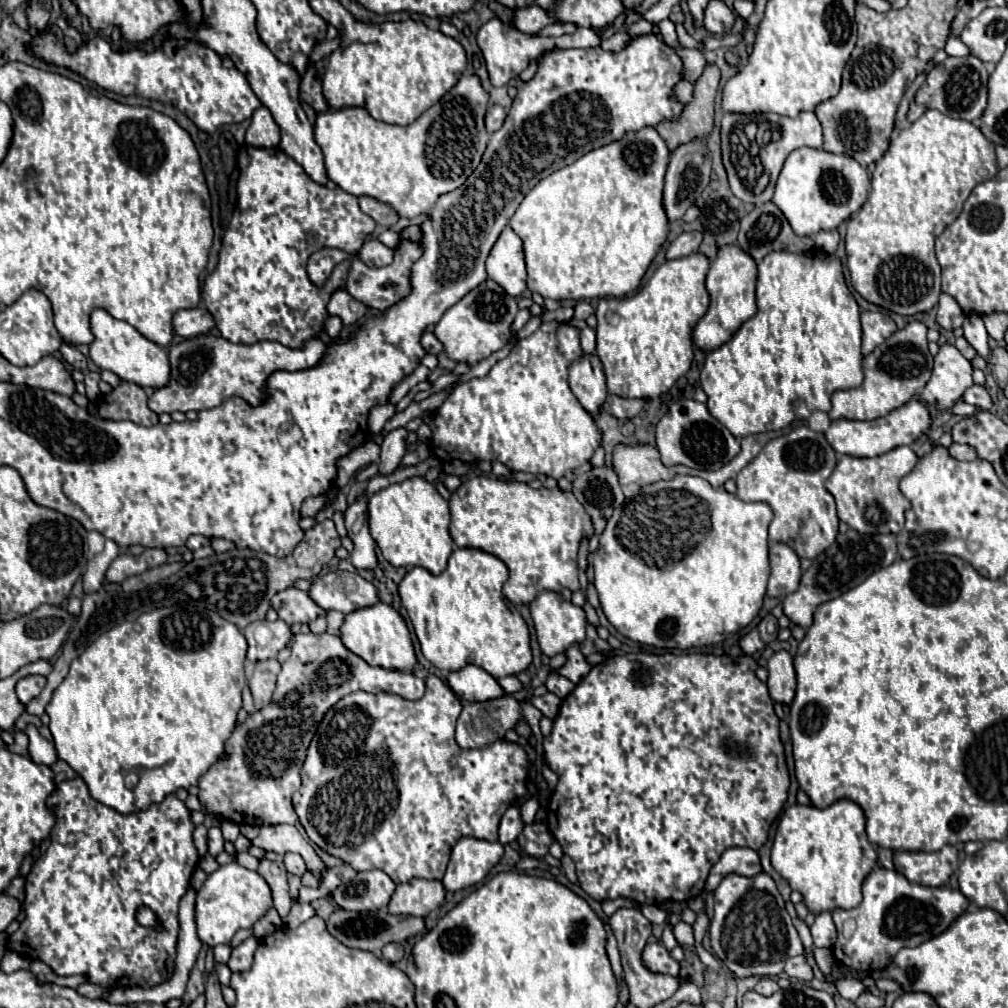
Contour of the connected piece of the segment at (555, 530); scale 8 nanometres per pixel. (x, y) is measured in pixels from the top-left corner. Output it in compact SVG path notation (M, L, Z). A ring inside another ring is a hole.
M477 476L471 480L465 480L449 500L451 506L451 538L457 546L465 548L479 548L485 552L491 552L499 556L507 568L509 568L509 580L503 586L505 598L515 604L531 604L539 592L553 590L559 592L561 588L569 588L571 592L579 590L579 568L577 568L577 550L581 546L583 538L593 536L593 526L589 514L583 510L583 504L573 496L573 492L563 492L561 488L539 488L533 490L527 484L521 482L501 482L495 478Z

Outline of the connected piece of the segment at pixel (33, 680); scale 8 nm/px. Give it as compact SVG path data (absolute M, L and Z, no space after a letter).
M27 676L17 682L17 698L21 704L27 704L33 700L43 688L45 688L45 676Z

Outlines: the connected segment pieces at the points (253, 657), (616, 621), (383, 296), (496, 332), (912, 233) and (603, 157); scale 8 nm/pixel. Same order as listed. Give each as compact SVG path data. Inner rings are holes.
M283 620L251 622L251 626L247 626L243 634L249 644L247 658L251 662L263 662L269 658L277 658L279 650L283 650L291 640L289 626Z
M679 474L671 480L661 480L661 482L649 484L649 486L643 486L639 496L625 500L625 504L619 506L619 510L615 510L615 514L609 518L609 522L601 534L599 548L591 554L591 562L595 568L595 588L597 588L599 602L601 602L601 608L605 612L607 620L623 636L627 636L639 644L647 644L647 646L655 646L655 648L689 650L689 648L709 646L709 644L727 640L731 634L735 634L741 628L745 628L747 624L751 624L763 606L767 578L771 572L769 554L767 554L767 528L769 528L771 520L773 520L773 510L765 502L743 502L735 494L729 494L723 488L713 488L707 480L697 478L697 476Z
M401 240L399 246L395 248L395 258L389 266L373 268L373 266L363 264L359 258L353 258L353 264L349 270L349 280L347 280L347 292L369 308L375 308L379 312L389 310L393 304L401 302L403 298L407 298L411 294L411 266L421 254L423 254L423 246L419 242Z
M487 280L451 306L435 326L435 336L445 346L445 352L455 362L477 364L479 360L501 350L511 338L511 324L519 312L517 300L511 298L497 282Z
M925 110L919 120L899 130L891 138L889 150L875 166L867 202L847 220L845 244L853 288L867 302L903 316L931 310L941 294L941 266L933 248L935 238L957 216L973 188L979 182L991 180L997 172L995 144L967 120L949 118L939 110Z
M655 128L627 132L621 140L591 150L573 164L543 178L519 204L509 226L523 240L527 288L551 300L623 298L637 290L651 260L667 238L667 218L661 204L669 150Z

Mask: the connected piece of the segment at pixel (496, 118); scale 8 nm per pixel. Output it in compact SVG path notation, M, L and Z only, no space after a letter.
M489 106L489 110L487 110L487 116L485 116L487 132L489 132L489 134L497 132L497 130L503 126L503 122L505 122L505 116L507 116L507 112L505 112L501 106Z

